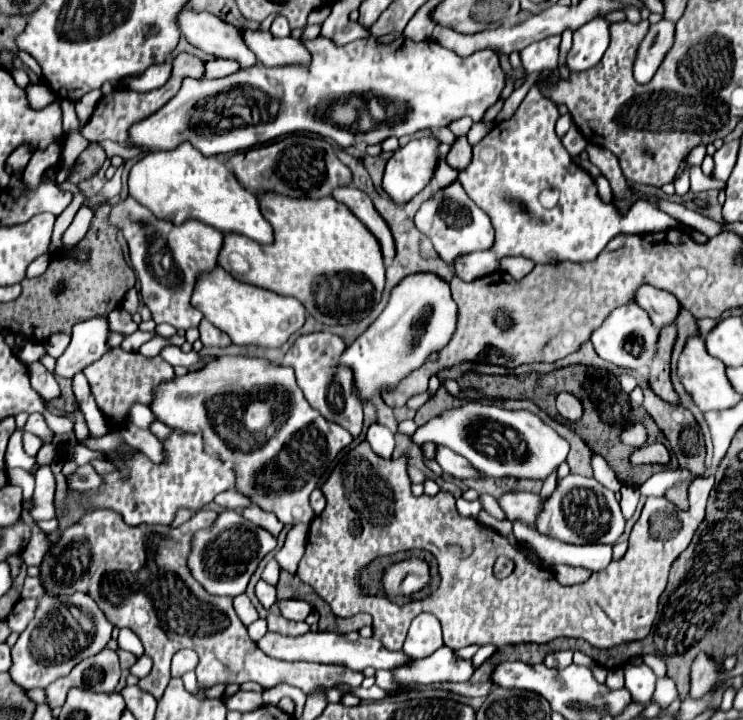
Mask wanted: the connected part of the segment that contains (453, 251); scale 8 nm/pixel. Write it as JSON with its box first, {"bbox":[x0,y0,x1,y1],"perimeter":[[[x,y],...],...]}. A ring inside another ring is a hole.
{"bbox":[416,183,494,265],"perimeter":[[[460,183],[446,187],[438,197],[426,201],[420,207],[420,211],[416,213],[416,227],[432,241],[436,253],[448,265],[454,265],[454,259],[462,253],[488,251],[494,245],[494,227],[492,227],[488,215],[484,215],[484,211],[480,211],[472,203],[472,199],[466,195],[466,191],[460,187]]]}

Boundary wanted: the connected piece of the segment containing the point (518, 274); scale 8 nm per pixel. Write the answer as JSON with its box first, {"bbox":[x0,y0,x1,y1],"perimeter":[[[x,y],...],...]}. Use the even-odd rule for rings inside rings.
{"bbox":[500,257,534,279],"perimeter":[[[502,257],[500,269],[510,273],[514,279],[522,279],[534,269],[534,263],[530,259],[524,259],[524,257]]]}

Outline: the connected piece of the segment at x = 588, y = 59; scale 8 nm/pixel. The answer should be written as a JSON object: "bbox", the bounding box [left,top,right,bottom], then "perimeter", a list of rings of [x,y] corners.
{"bbox":[566,19,610,73],"perimeter":[[[592,19],[576,29],[572,49],[566,55],[566,67],[570,73],[580,73],[600,63],[610,41],[608,25],[610,23],[604,19]]]}

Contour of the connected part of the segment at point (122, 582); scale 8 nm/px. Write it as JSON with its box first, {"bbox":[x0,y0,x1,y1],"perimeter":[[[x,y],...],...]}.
{"bbox":[42,509,364,701],"perimeter":[[[96,509],[86,513],[86,517],[62,531],[62,537],[58,543],[54,543],[50,555],[46,555],[42,563],[42,583],[48,593],[52,595],[72,595],[72,591],[88,591],[92,599],[100,605],[100,609],[116,623],[116,627],[130,627],[142,641],[144,653],[154,661],[152,671],[138,681],[138,687],[158,701],[164,695],[164,689],[170,681],[170,659],[172,653],[176,653],[182,647],[194,649],[200,657],[200,663],[196,667],[196,677],[198,681],[208,687],[214,683],[246,683],[246,681],[256,681],[264,689],[270,689],[282,681],[300,687],[306,695],[314,693],[318,689],[334,689],[336,685],[350,685],[358,689],[364,681],[362,673],[356,671],[344,671],[344,667],[332,667],[332,665],[322,665],[322,663],[286,663],[272,659],[264,655],[258,645],[250,639],[244,623],[238,619],[232,597],[216,597],[210,595],[194,577],[188,567],[188,555],[192,551],[192,537],[196,531],[210,527],[216,521],[218,513],[216,511],[198,511],[194,513],[186,523],[180,527],[172,525],[128,525],[120,517],[120,513],[110,511],[110,509]]]}

